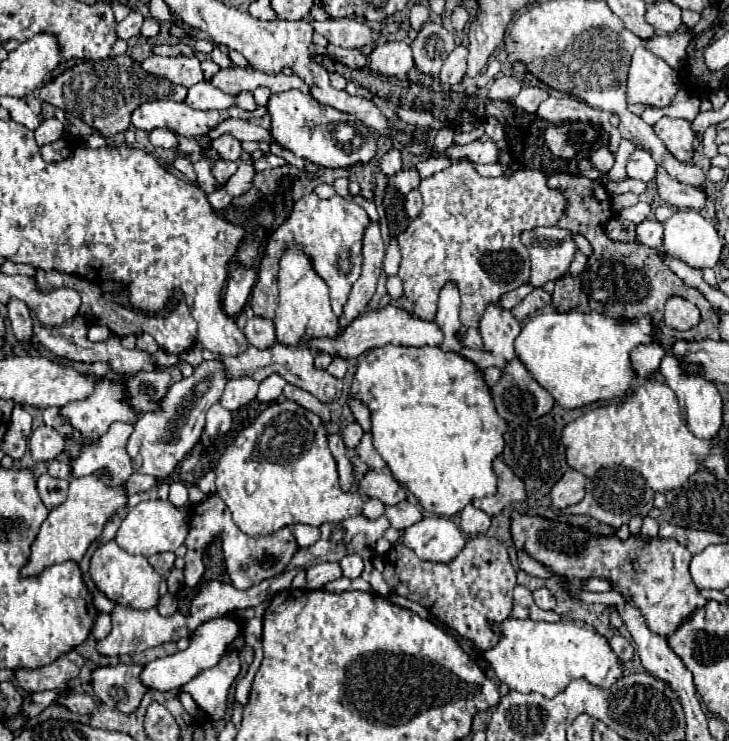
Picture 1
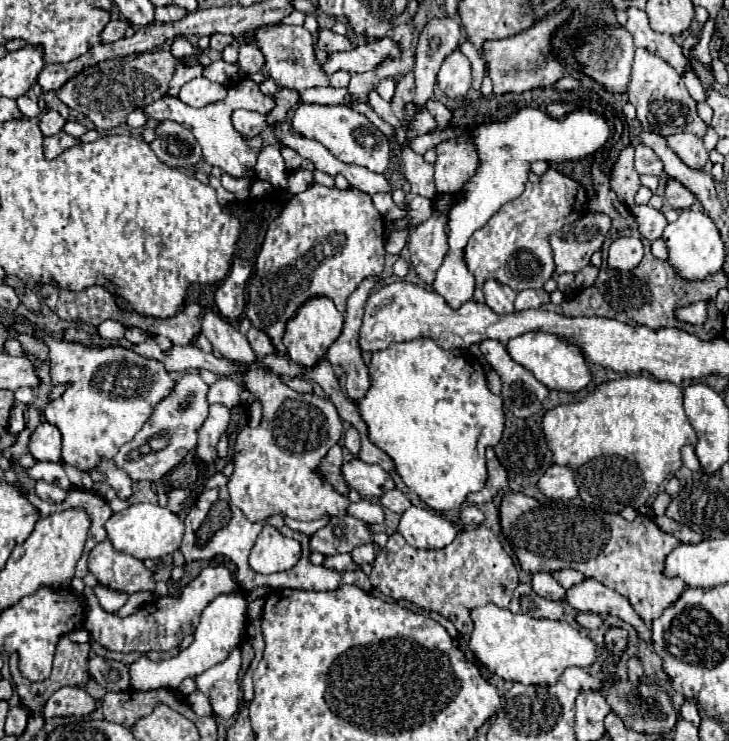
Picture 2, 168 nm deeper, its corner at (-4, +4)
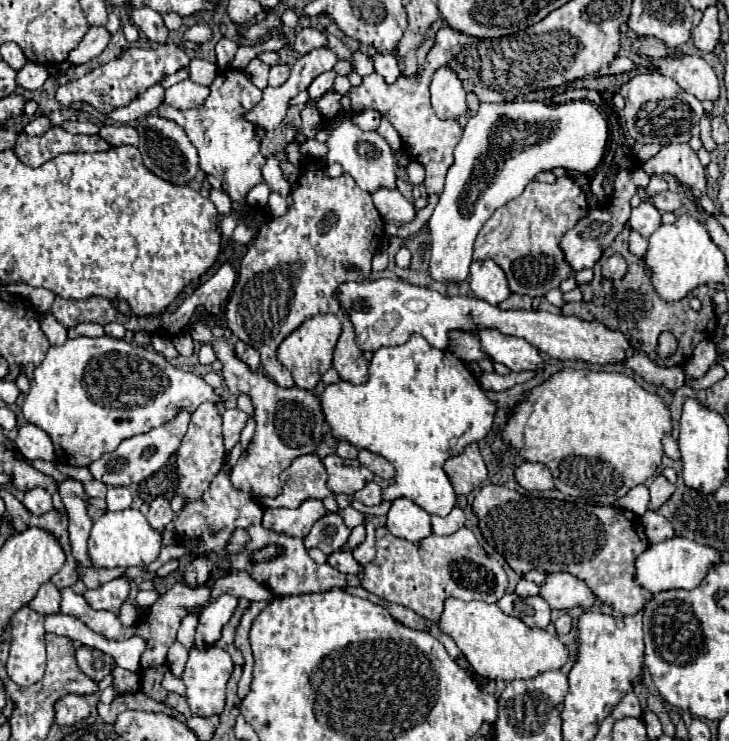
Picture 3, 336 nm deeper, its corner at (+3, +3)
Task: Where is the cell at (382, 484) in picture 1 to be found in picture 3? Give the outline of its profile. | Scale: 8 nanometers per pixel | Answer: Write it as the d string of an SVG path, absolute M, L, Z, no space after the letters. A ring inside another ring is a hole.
M329 454L321 458L321 462L327 470L327 488L333 494L353 496L357 490L373 480L373 472L359 460L343 460L337 454Z

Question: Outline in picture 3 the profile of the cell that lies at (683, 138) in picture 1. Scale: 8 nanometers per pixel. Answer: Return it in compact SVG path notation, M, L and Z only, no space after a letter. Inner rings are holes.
M669 144L663 146L659 154L643 164L643 170L653 174L673 174L681 184L689 186L695 192L705 192L707 188L707 174L701 166L697 152L693 152L687 144Z

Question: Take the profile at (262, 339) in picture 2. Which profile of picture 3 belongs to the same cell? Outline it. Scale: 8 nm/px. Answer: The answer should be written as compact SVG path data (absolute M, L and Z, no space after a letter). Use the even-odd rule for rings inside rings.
M237 340L237 342L235 342L235 354L237 354L237 358L243 360L251 370L257 370L257 368L259 368L259 352L257 352L253 346Z

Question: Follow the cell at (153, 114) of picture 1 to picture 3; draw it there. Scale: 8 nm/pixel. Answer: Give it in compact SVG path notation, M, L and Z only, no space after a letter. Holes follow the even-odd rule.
M221 70L211 84L211 94L207 100L191 110L175 110L165 102L159 106L159 116L177 122L191 144L199 150L201 170L213 174L221 180L223 192L229 194L233 210L239 214L249 214L253 208L247 206L247 194L253 186L263 182L261 168L265 156L259 152L261 140L255 136L255 124L245 120L245 114L251 112L261 102L261 90L239 70Z

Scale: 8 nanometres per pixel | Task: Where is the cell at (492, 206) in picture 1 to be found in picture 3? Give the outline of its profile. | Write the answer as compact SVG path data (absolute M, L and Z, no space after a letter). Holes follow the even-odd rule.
M557 178L555 184L543 184L543 182L531 182L525 192L519 198L513 198L511 202L503 204L481 228L475 248L473 248L473 260L493 258L507 274L509 288L515 294L527 294L531 298L545 296L549 290L559 288L559 284L567 278L571 278L573 270L567 266L567 260L563 258L561 250L561 238L567 230L571 230L581 218L587 216L587 198L581 192L581 188L571 178Z

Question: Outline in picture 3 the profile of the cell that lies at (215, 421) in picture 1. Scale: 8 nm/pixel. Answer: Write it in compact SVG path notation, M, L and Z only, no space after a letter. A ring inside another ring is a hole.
M203 402L193 414L189 422L189 430L183 436L183 442L175 454L177 458L177 488L175 494L185 500L185 504L195 502L203 496L211 480L217 476L221 470L225 456L225 446L223 446L223 436L221 436L221 414L213 402Z

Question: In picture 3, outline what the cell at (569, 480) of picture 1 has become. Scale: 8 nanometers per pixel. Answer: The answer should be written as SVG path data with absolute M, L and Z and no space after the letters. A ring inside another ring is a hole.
M523 462L523 466L517 466L515 470L515 480L519 486L525 490L553 490L553 478L547 466L543 464L533 464L533 462Z

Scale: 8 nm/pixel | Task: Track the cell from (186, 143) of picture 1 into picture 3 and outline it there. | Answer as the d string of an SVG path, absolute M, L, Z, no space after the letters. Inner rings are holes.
M143 116L137 120L135 130L141 136L139 142L139 152L143 158L143 164L149 172L153 172L155 176L171 182L171 184L179 184L179 186L187 186L197 170L199 170L199 154L195 150L195 146L189 142L187 134L183 132L183 128L179 128L173 120L165 120L161 116Z

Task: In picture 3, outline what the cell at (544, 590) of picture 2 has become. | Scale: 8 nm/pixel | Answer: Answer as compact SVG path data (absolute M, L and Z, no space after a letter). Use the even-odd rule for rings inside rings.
M519 580L517 586L515 586L515 594L521 596L521 598L527 598L527 596L535 596L539 594L539 586L535 582L527 582L527 580Z

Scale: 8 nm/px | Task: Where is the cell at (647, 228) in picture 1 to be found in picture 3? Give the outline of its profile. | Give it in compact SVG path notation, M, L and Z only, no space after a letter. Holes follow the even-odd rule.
M641 202L637 208L631 210L629 226L635 228L643 238L649 238L661 226L661 214L653 204Z

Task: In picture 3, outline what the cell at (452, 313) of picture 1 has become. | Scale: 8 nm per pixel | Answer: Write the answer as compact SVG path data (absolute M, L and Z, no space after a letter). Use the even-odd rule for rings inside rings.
M527 100L511 104L481 104L479 112L471 116L463 128L463 136L455 146L455 162L447 172L445 190L439 196L439 204L435 206L435 212L429 220L429 228L433 230L433 248L429 262L431 276L439 282L463 282L469 276L475 238L481 226L493 216L497 208L523 194L525 186L539 172L565 168L585 174L595 170L603 158L605 144L607 122L599 114L599 110L585 100L565 104L545 104ZM499 118L500 123L505 123L506 118L521 122L547 122L547 126L533 124L541 132L541 144L512 152L511 145L502 140L499 130L496 129ZM488 158L489 173L484 171ZM482 182L485 184L483 189Z

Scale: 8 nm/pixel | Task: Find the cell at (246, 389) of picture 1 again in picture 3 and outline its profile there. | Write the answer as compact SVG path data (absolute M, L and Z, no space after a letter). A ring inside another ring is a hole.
M79 336L75 340L67 340L63 346L51 346L43 362L35 368L31 390L23 402L23 416L27 422L49 434L55 458L61 464L89 466L99 456L113 452L123 440L145 434L155 426L163 426L163 422L175 418L179 410L193 412L207 400L219 402L213 388L209 388L201 376L171 366L159 352L145 350L143 346L133 346L111 336Z

